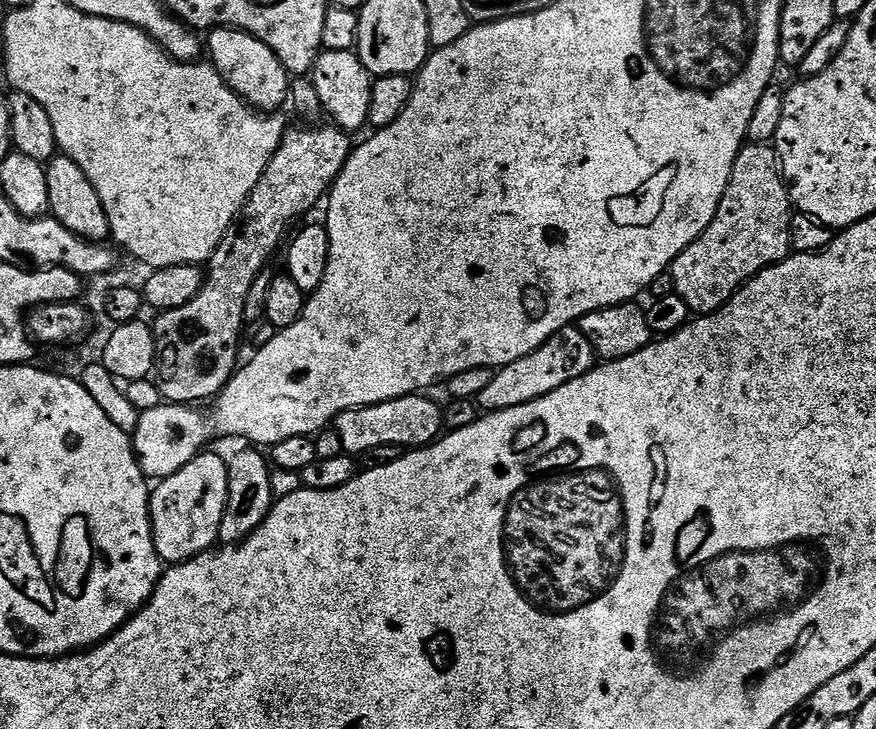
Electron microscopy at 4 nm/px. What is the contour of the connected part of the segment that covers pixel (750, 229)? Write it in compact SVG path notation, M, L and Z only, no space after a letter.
M745 143L732 167L726 194L714 222L671 266L675 295L686 302L689 313L717 312L752 277L772 264L781 264L792 252L790 222L792 198L782 175L780 158L771 143Z

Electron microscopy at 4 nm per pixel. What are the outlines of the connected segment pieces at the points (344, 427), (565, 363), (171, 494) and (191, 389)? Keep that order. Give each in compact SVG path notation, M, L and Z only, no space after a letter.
M413 394L402 398L394 398L390 402L371 404L365 408L346 410L341 416L336 417L334 421L336 432L342 438L342 446L345 453L360 458L363 452L364 455L370 454L376 447L380 446L402 446L407 450L415 450L441 439L442 433L445 431L444 412L434 401L427 400L426 397L427 395L424 394Z
M579 326L563 328L558 330L543 344L538 346L526 358L518 358L518 362L510 362L502 369L497 371L494 382L482 390L478 397L478 404L484 407L485 413L501 412L510 410L514 406L526 406L526 402L534 402L554 390L558 386L566 386L566 382L574 382L574 378L582 378L582 374L595 368L598 363L598 357L594 346L590 346L590 338L582 334Z
M205 450L189 464L182 466L178 474L170 474L151 489L148 509L152 515L152 537L156 552L165 565L181 564L193 560L198 554L217 547L219 527L226 513L228 494L228 460L213 450Z
M214 250L211 260L207 261L206 279L202 290L186 306L178 306L169 312L159 313L152 324L156 339L155 375L160 385L160 395L169 404L199 405L199 400L211 401L220 395L238 367L236 355L240 352L240 331L246 328L244 307L246 294L254 286L261 272L269 267L273 256L258 250Z

